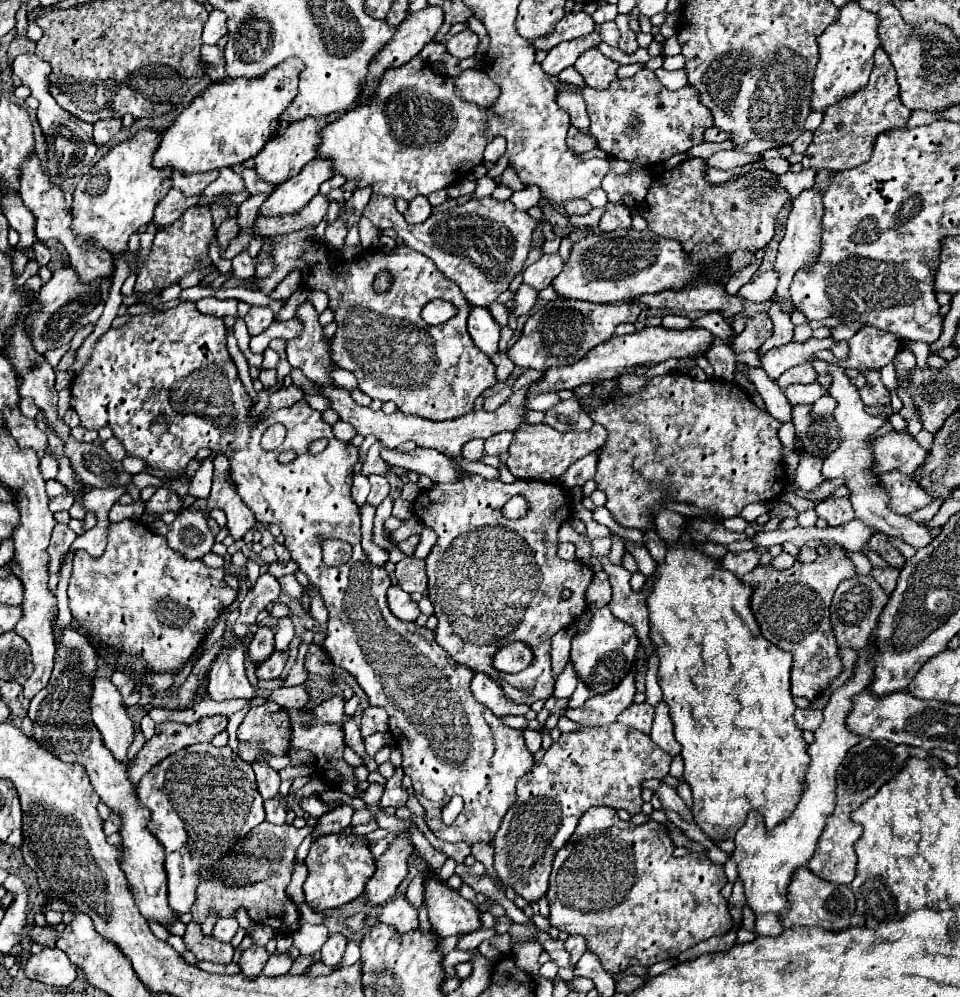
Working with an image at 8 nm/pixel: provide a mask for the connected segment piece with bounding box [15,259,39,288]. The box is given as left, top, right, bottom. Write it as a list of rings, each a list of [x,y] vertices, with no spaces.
[[[35,259],[29,261],[25,265],[24,272],[22,273],[22,275],[16,280],[15,287],[21,288],[31,276],[34,276],[35,274],[37,275],[38,271],[39,265],[37,261]]]

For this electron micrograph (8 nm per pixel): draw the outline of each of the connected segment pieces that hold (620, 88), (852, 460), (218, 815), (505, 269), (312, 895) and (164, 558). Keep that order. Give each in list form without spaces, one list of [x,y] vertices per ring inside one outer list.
[[[641,69],[629,79],[613,81],[605,91],[595,91],[591,87],[579,89],[567,83],[561,85],[585,97],[591,117],[591,135],[595,135],[597,147],[603,149],[607,157],[635,161],[645,167],[665,163],[673,155],[687,153],[691,147],[703,143],[705,129],[713,125],[713,115],[701,105],[695,87],[685,85],[669,93],[649,69]]]
[[[813,361],[813,367],[817,373],[825,373],[825,371],[831,371],[833,373],[833,383],[831,383],[831,389],[829,389],[829,395],[833,399],[837,399],[837,407],[833,411],[837,423],[839,423],[839,435],[841,435],[841,447],[831,453],[825,461],[823,461],[823,475],[825,477],[841,477],[845,479],[847,487],[853,491],[851,495],[851,503],[853,503],[853,509],[855,509],[855,517],[861,519],[863,523],[879,529],[881,533],[885,535],[891,535],[891,537],[899,537],[903,539],[905,543],[913,545],[915,549],[921,549],[925,545],[929,545],[933,541],[933,533],[925,527],[921,527],[919,523],[911,521],[909,517],[903,517],[903,515],[897,515],[893,513],[889,507],[887,507],[887,493],[883,491],[883,487],[877,483],[875,479],[875,473],[871,471],[871,465],[873,465],[873,457],[871,457],[871,439],[869,435],[875,433],[883,423],[885,419],[883,417],[871,417],[865,413],[863,409],[863,403],[861,403],[861,397],[859,397],[859,389],[853,387],[849,383],[849,377],[845,375],[845,369],[841,369],[837,363],[827,363],[827,361]]]
[[[197,743],[157,763],[137,785],[139,803],[151,811],[147,829],[165,847],[169,907],[189,913],[195,903],[199,865],[211,865],[253,827],[265,821],[255,773],[229,747]]]
[[[373,195],[363,209],[363,217],[367,217],[379,231],[393,227],[407,247],[429,257],[443,275],[459,285],[467,301],[477,307],[497,303],[499,293],[507,291],[513,277],[523,269],[533,243],[533,231],[539,225],[529,213],[517,211],[511,201],[497,201],[493,197],[471,199],[447,211],[431,213],[427,221],[413,227],[405,223],[403,215],[395,209],[393,199]]]
[[[331,833],[317,837],[311,843],[309,855],[305,857],[305,865],[309,869],[309,875],[303,885],[305,899],[307,905],[317,911],[335,909],[355,901],[365,891],[365,883],[373,877],[375,871],[375,859],[369,851],[367,839],[347,833]]]
[[[141,521],[109,523],[107,547],[101,559],[89,557],[87,551],[75,551],[69,579],[69,605],[75,621],[109,647],[123,647],[131,655],[141,655],[157,673],[177,671],[191,657],[205,637],[215,617],[235,599],[235,591],[225,583],[223,569],[211,569],[201,559],[191,561],[177,555],[165,543],[165,537],[153,533]]]

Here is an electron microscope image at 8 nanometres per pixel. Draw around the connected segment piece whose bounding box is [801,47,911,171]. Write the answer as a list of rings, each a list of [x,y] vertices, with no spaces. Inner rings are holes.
[[[881,47],[875,51],[875,67],[871,71],[871,79],[867,87],[853,97],[845,97],[833,107],[829,107],[823,115],[823,123],[817,131],[813,131],[813,141],[803,153],[801,165],[805,169],[829,169],[829,171],[847,171],[857,165],[869,161],[873,153],[873,145],[877,135],[905,127],[911,117],[911,111],[899,99],[899,87],[895,79],[893,65]]]

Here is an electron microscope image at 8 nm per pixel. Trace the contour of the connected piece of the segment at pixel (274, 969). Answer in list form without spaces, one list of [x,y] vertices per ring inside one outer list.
[[[281,953],[281,955],[271,955],[265,969],[263,969],[263,975],[267,977],[279,977],[279,975],[285,975],[289,973],[291,969],[291,963],[293,959],[287,955],[287,953]]]

